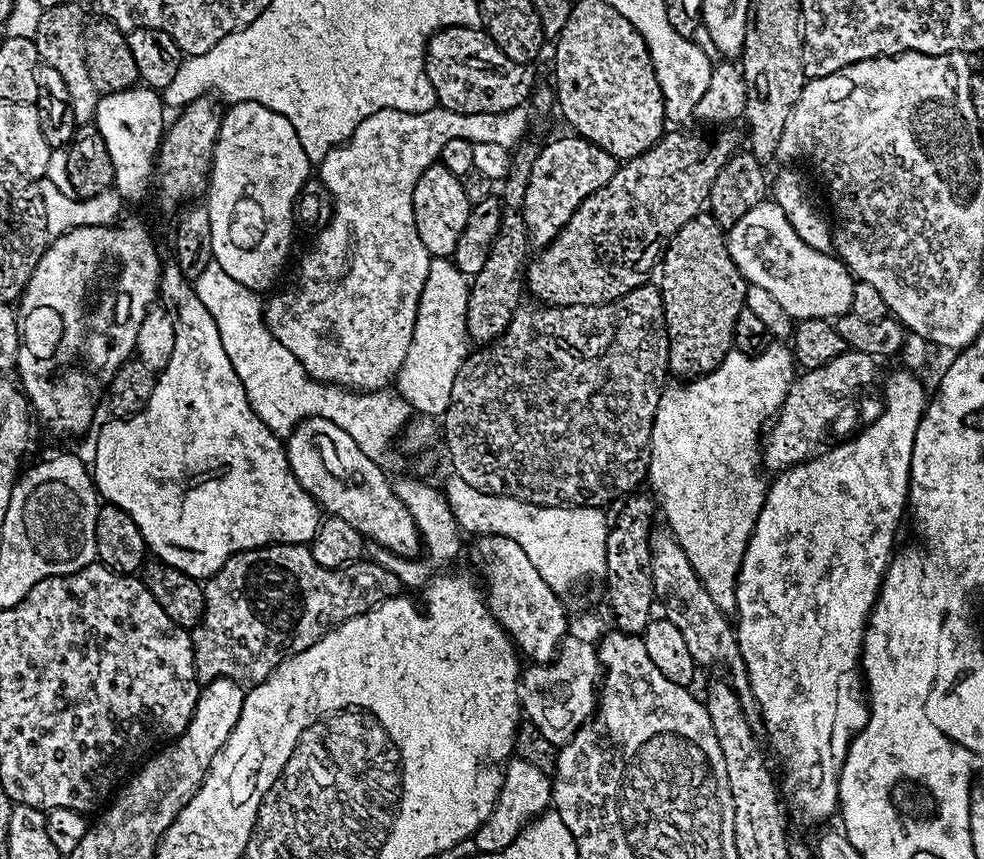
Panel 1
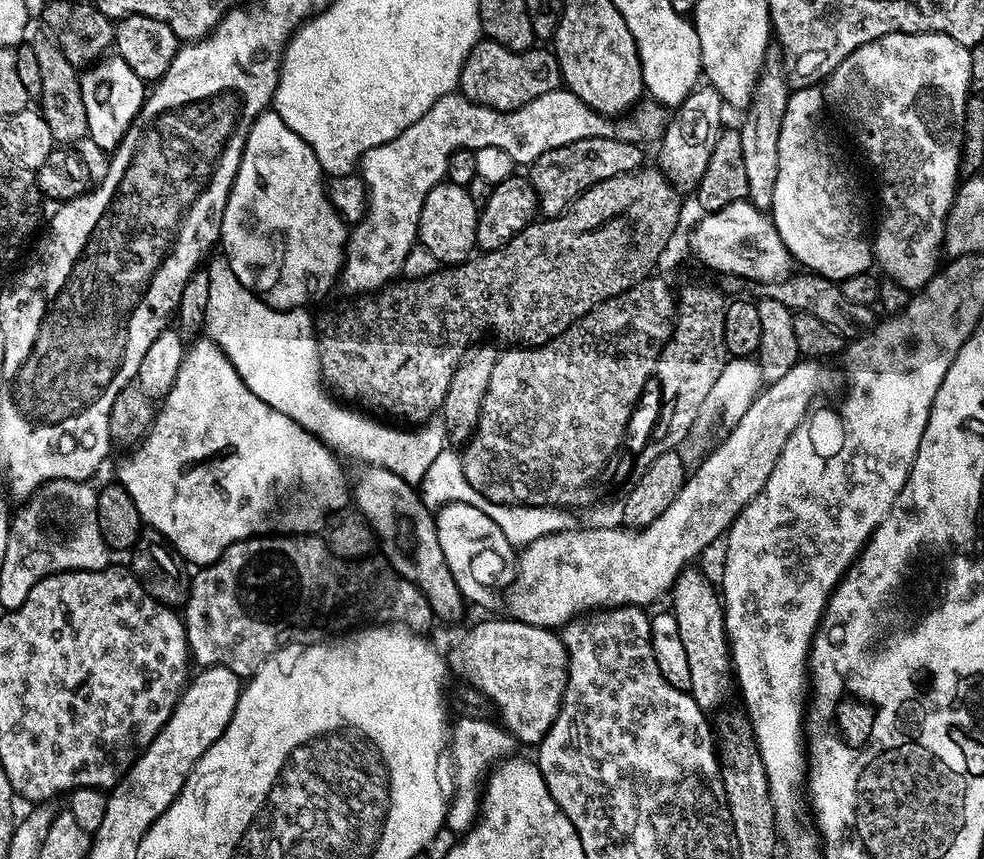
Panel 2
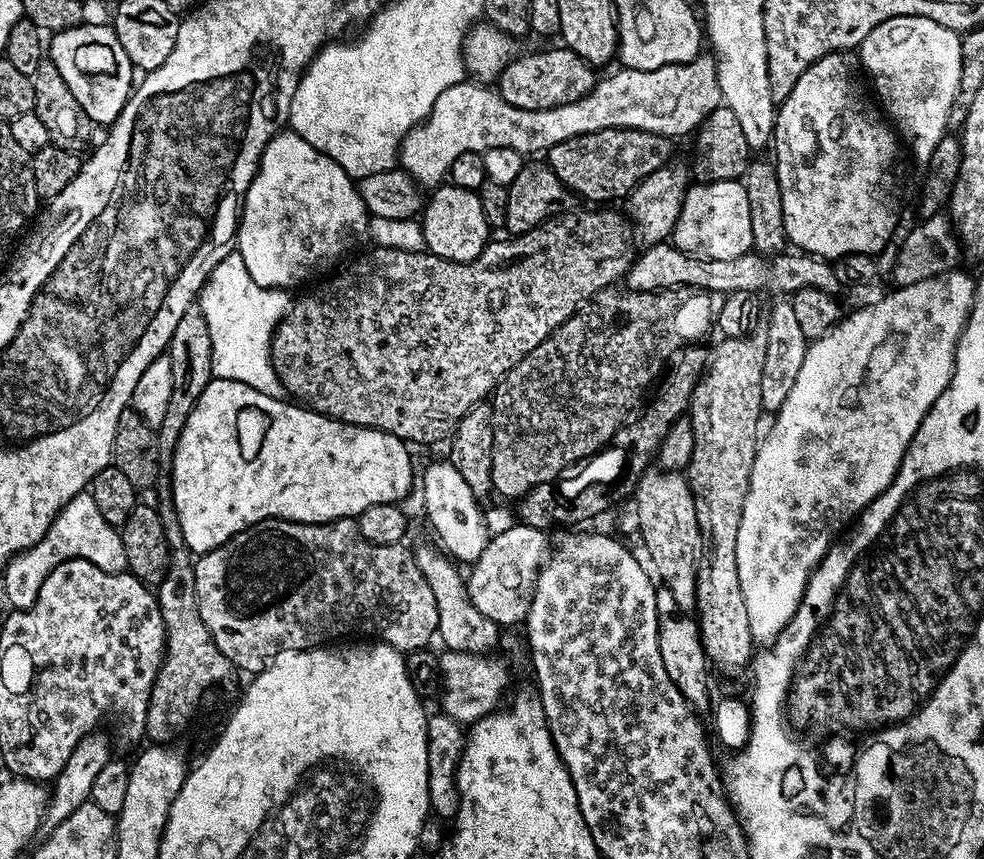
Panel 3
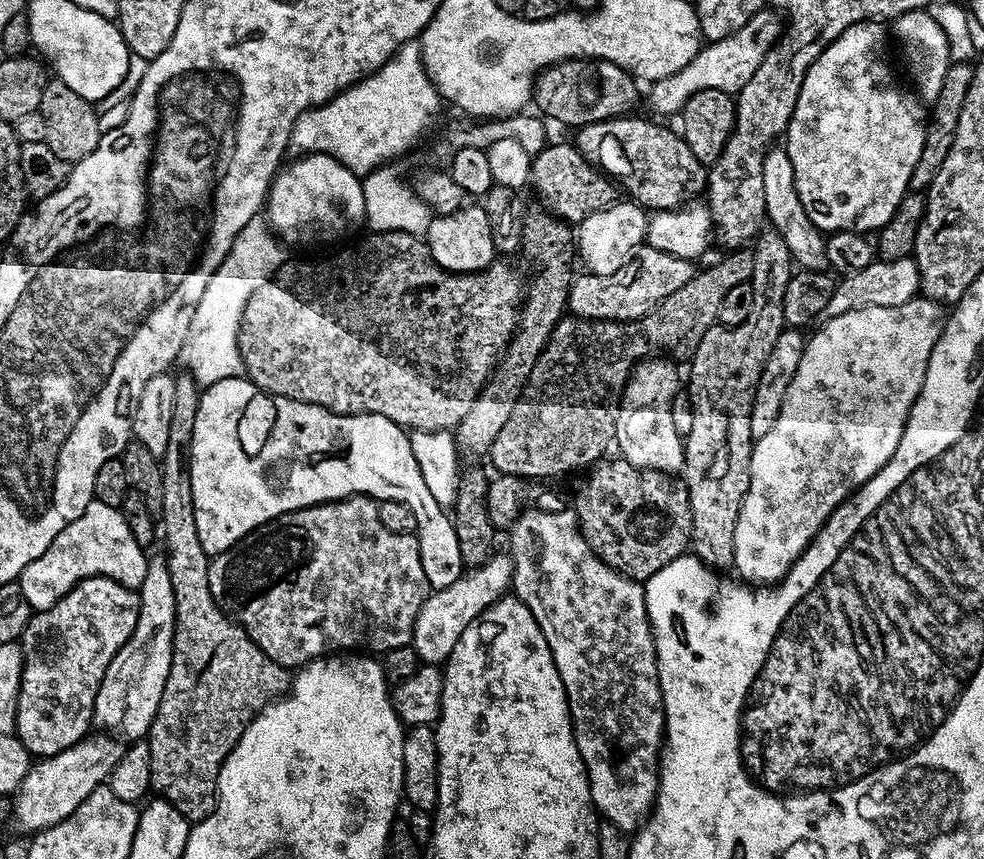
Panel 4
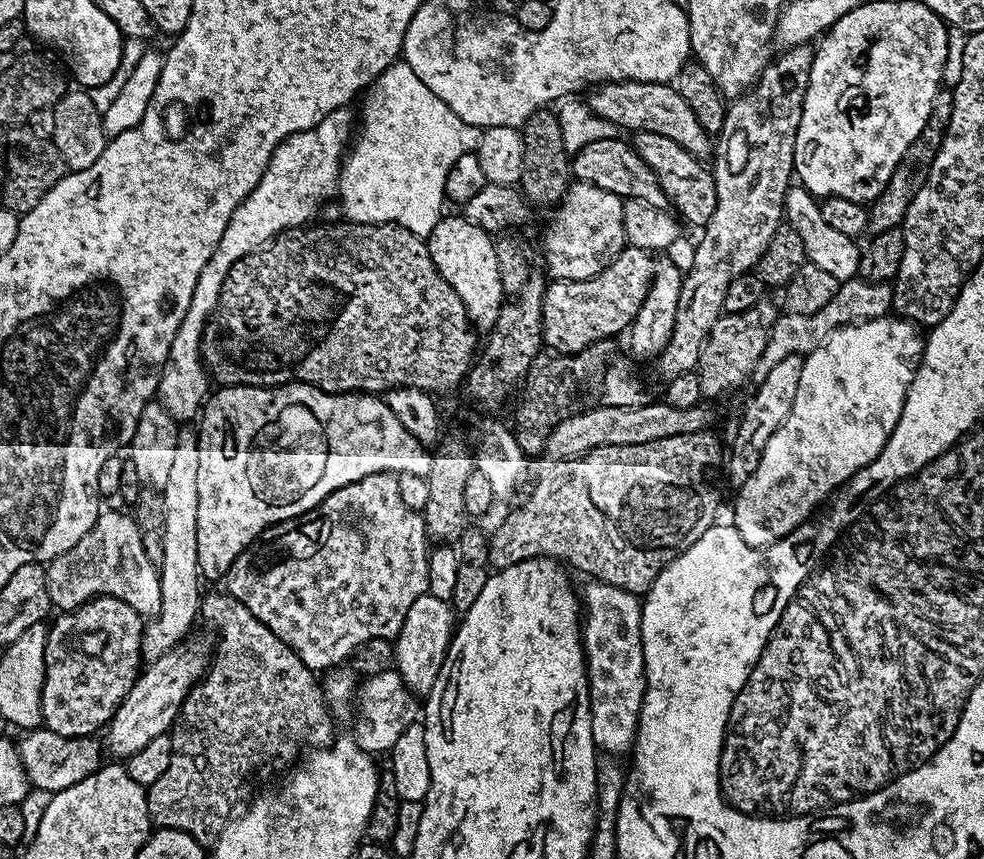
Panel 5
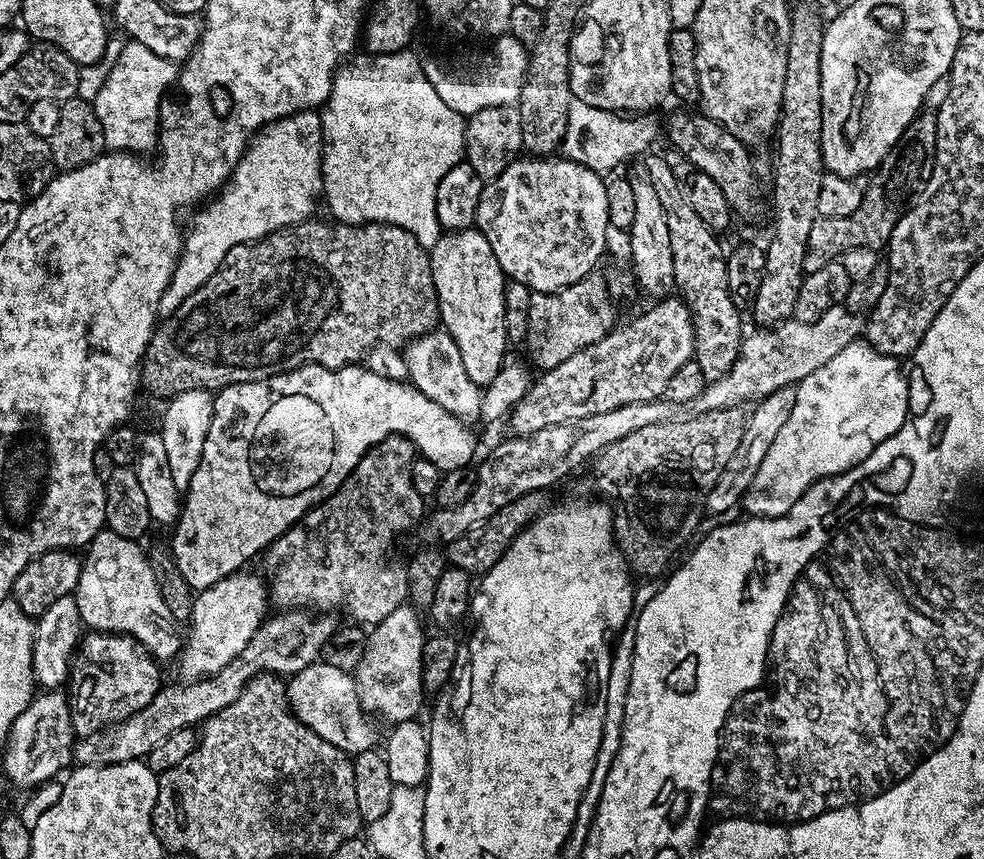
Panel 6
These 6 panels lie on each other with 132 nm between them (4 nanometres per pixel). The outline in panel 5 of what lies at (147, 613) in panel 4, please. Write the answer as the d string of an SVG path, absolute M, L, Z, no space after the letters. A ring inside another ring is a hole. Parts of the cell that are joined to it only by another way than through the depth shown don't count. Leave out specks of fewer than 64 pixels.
M191 427L180 428L178 446L174 446L174 459L166 486L162 490L166 510L166 538L162 542L160 573L160 610L145 623L140 654L145 661L162 658L169 650L185 639L192 623L200 616L202 577L198 562L198 436Z

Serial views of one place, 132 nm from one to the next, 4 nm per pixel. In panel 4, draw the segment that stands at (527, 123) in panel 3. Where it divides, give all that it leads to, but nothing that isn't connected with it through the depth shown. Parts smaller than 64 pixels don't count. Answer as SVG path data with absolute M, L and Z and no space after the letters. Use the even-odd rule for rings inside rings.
M765 6L755 12L734 34L721 40L705 43L700 53L678 74L670 74L666 78L655 81L648 92L648 104L656 112L668 116L679 113L684 103L696 92L702 90L722 90L729 94L739 94L746 82L754 78L754 70L762 66L762 58L775 46L782 35L782 16L779 11Z

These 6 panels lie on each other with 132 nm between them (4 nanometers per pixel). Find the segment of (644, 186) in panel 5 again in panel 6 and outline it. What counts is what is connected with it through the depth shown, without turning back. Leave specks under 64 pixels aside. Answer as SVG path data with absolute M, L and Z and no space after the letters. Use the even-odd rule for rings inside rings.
M648 154L643 157L643 175L650 182L650 186L654 186L655 193L662 201L662 211L666 213L666 226L670 229L670 250L674 254L675 287L692 312L694 359L698 362L698 366L702 366L704 376L706 370L722 370L722 374L726 374L738 358L738 350L742 339L742 331L740 332L742 312L741 309L734 306L734 302L730 302L730 290L726 290L726 248L720 245L721 237L712 232L710 226L706 226L706 222L702 222L701 216L690 206L690 202L686 202L682 190L678 187L678 178L674 178L674 174L665 162L663 155L654 155Z

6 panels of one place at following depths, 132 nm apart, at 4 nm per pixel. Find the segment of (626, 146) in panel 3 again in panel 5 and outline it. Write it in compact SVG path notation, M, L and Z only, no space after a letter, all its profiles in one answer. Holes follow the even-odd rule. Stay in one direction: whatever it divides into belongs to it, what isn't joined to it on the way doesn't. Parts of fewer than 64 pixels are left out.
M637 132L631 137L630 143L642 162L646 162L650 170L654 170L654 178L658 178L669 205L685 225L688 223L703 226L710 222L710 218L714 218L714 210L718 206L718 190L709 165L703 159L691 156L665 135Z

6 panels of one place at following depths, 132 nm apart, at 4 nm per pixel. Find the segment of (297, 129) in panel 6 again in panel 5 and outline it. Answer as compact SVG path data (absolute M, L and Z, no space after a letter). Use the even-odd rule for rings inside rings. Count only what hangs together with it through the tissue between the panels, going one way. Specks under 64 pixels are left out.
M348 106L326 114L326 118L310 130L293 132L274 150L258 186L254 186L251 194L234 210L222 234L222 242L218 242L210 262L206 262L198 278L198 286L194 286L190 310L186 310L186 318L182 318L182 326L178 326L178 334L170 346L170 354L160 375L158 402L176 421L195 421L201 415L202 405L209 399L210 377L200 359L200 339L204 337L204 328L216 311L226 274L230 274L234 262L263 248L287 228L298 228L302 222L311 221L308 219L319 210L320 203L331 192L333 195L337 191L340 165L353 132L354 112Z

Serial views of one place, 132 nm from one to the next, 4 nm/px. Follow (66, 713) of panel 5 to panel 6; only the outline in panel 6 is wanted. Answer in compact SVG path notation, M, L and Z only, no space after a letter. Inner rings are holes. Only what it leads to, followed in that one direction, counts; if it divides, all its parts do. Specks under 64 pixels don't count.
M89 631L79 643L70 669L73 677L84 676L76 688L76 697L70 700L73 733L80 738L91 736L110 722L126 720L138 714L142 706L150 706L162 687L159 667L132 636Z

